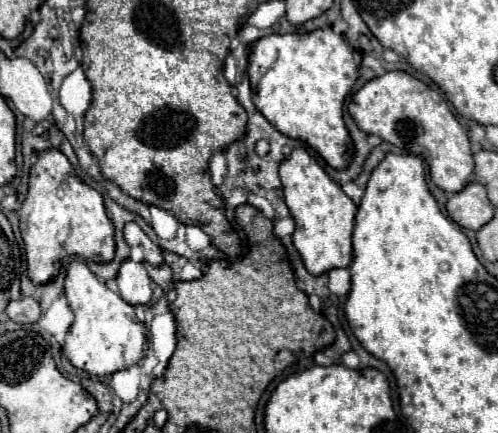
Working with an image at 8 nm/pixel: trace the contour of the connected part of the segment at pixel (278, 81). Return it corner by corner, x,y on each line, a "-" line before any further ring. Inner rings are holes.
331,28
315,30
311,34
271,34
253,44
249,56
249,80
253,88
253,102
257,110
285,136
309,144
319,152
331,168
343,170
355,156
349,130
343,122
343,104
351,88
359,78
359,66
353,62
353,54
343,36
335,34

